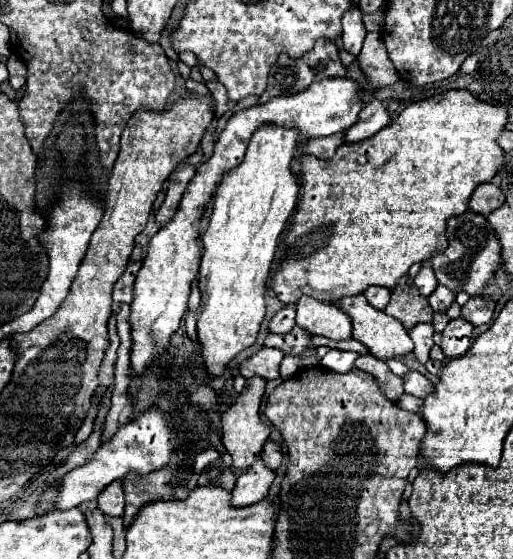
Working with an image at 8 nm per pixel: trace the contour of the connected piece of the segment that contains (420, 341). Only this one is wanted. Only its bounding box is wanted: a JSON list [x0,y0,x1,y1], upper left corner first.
[409,324,435,364]

